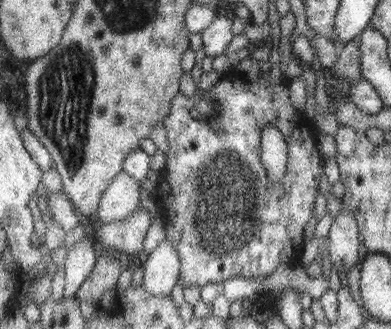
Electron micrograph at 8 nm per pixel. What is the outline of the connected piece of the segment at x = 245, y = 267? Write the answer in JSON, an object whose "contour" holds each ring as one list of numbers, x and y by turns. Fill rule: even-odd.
{"contour":[[232,68,210,91,198,89,192,96,184,96,180,92,173,101,171,114,163,123,170,141,170,152,166,155,166,176,162,183,162,206,170,222,165,227,165,234,168,242,180,253,182,268,179,276,184,288,220,284,236,276,268,278,283,265,296,264,298,256,302,256,302,246,305,244,304,226,315,216,314,206,322,178,325,158,316,148,320,146,321,137,314,127,314,120,305,117,304,113,300,113,292,105,290,80,282,78,268,88,267,77,264,73,258,79,250,79,246,74],[212,102,221,105,215,114,212,112],[213,117,222,124,217,133,208,126,208,121],[268,126,276,126,284,133,289,152,284,177,275,184,261,161,262,130]]}

